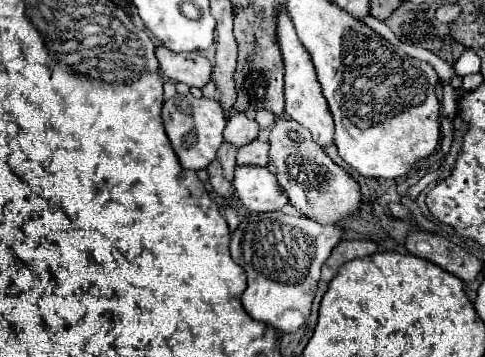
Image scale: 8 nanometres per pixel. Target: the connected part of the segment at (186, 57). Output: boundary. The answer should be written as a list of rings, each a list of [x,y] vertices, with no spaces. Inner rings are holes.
[[[166,46],[156,48],[156,58],[164,76],[174,82],[204,88],[210,82],[212,64],[198,52],[172,52]]]

